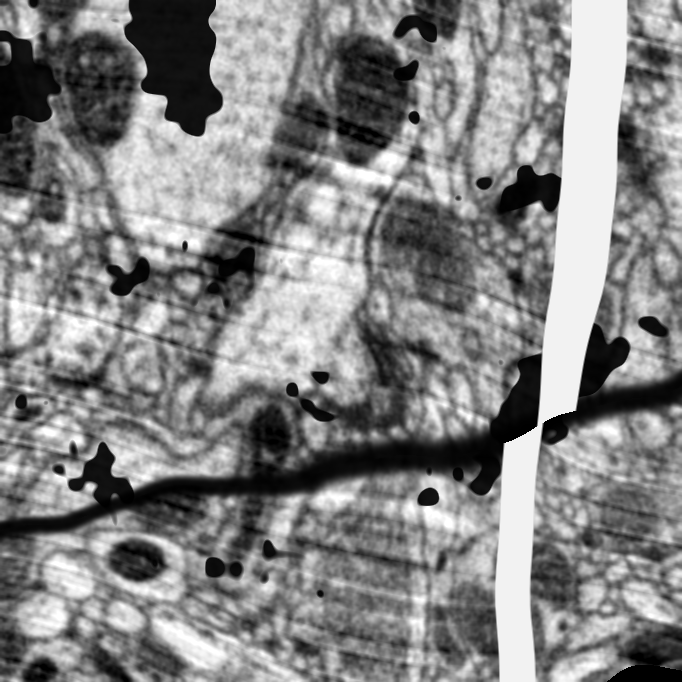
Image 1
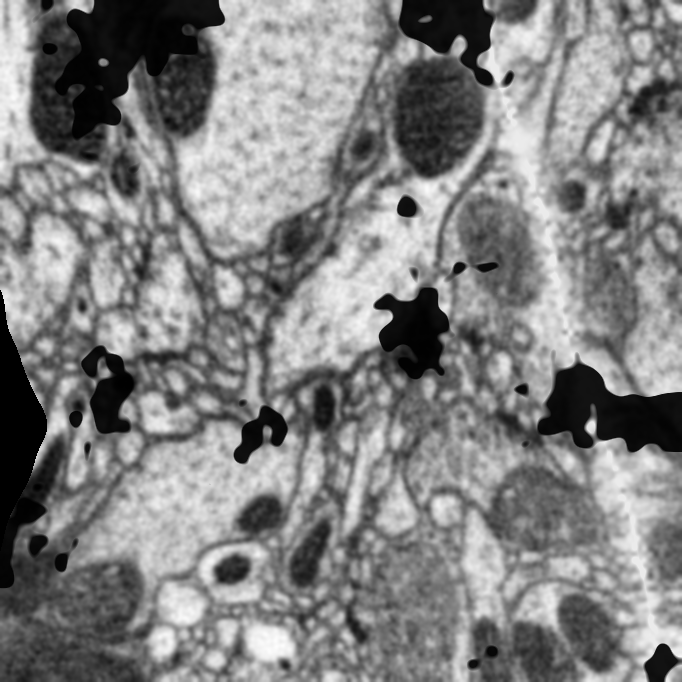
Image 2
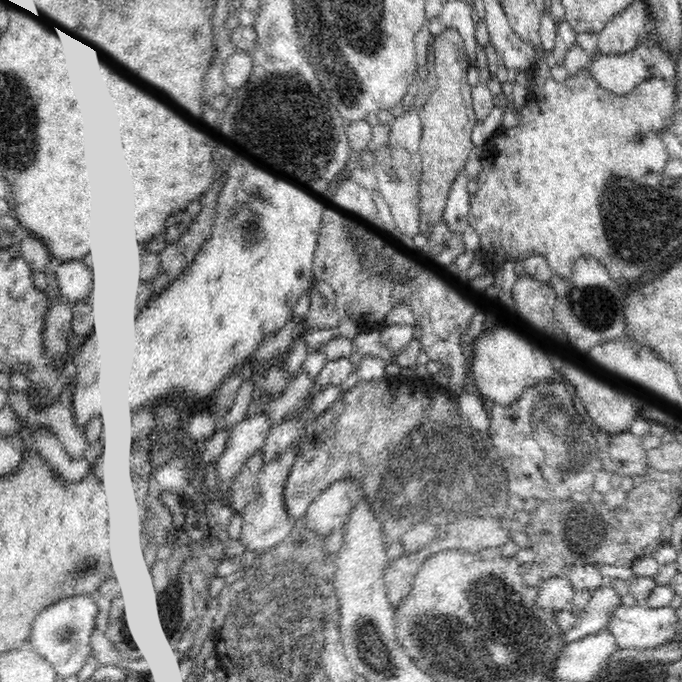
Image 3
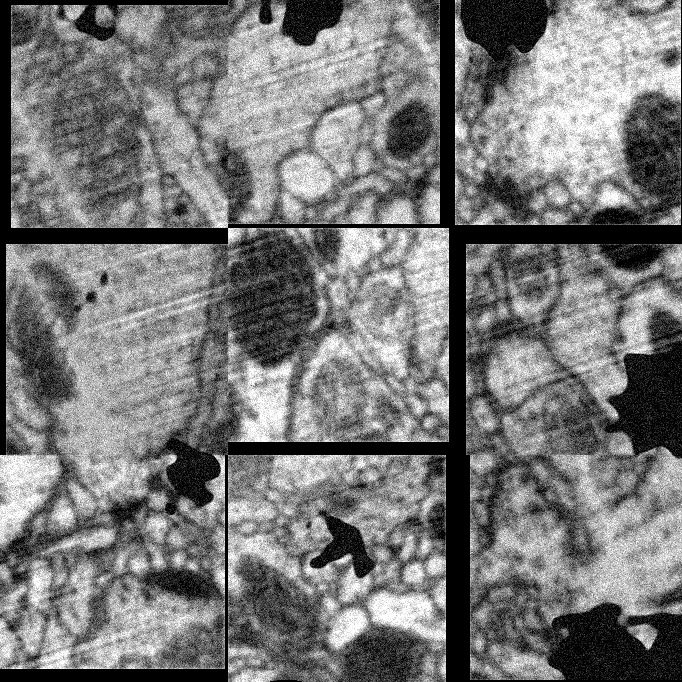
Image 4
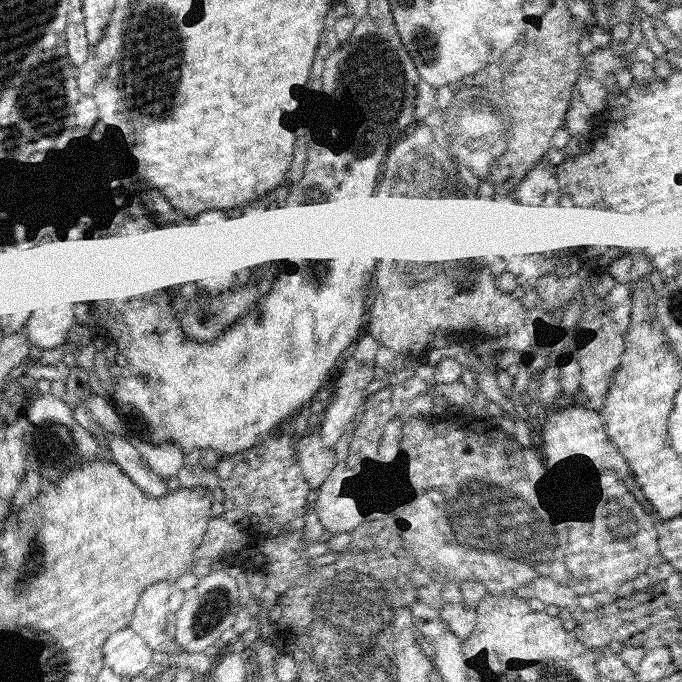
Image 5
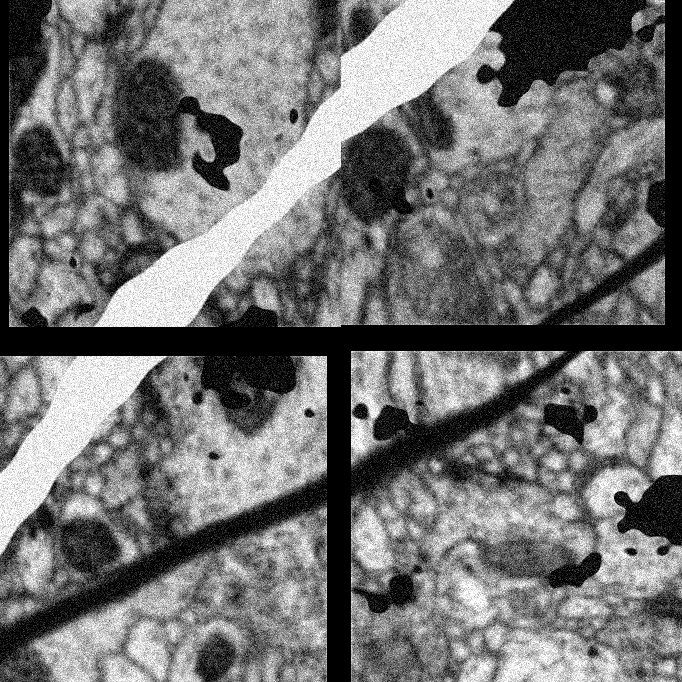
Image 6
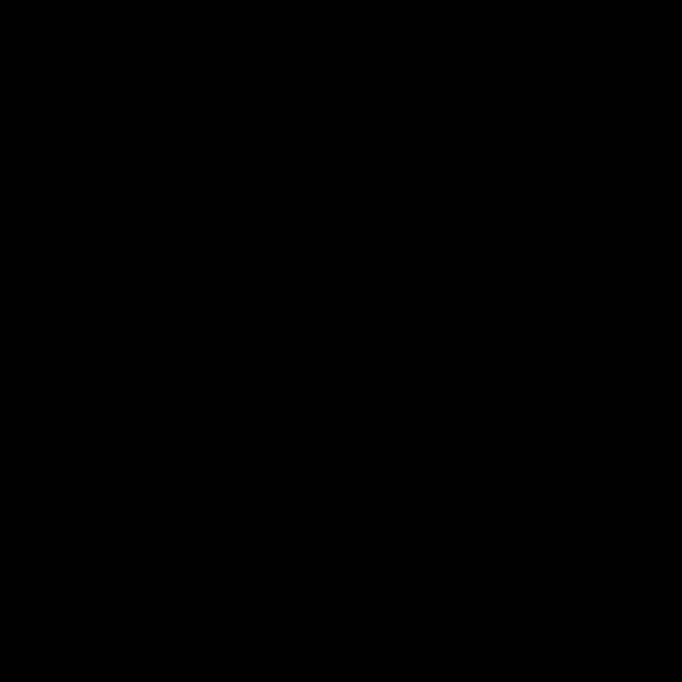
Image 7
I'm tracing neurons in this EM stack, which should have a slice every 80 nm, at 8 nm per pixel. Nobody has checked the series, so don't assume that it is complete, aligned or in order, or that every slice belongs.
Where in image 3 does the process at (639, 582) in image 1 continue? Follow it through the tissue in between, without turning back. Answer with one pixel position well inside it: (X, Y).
(633, 626)

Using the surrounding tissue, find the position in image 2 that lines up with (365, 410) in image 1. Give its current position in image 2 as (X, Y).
(401, 376)

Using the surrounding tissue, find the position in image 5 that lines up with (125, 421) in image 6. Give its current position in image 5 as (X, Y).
(83, 331)

